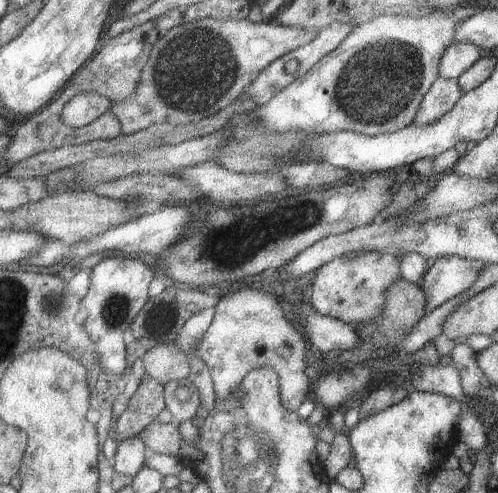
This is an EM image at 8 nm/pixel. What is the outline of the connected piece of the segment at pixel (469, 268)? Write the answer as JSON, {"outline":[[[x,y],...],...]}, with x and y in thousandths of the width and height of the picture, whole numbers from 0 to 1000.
{"outline":[[[918,517],[871,525],[841,572],[855,609],[853,633],[878,625],[918,594],[936,590],[954,568],[968,535]]]}

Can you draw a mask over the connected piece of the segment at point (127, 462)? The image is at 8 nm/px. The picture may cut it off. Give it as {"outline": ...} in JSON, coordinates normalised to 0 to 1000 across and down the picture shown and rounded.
{"outline":[[[275,882],[235,899],[225,937],[231,961],[269,968],[289,943],[289,921],[297,911]]]}

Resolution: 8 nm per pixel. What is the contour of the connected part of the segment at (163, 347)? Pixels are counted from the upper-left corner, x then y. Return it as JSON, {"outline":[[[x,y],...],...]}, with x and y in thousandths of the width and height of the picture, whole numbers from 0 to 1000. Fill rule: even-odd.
{"outline":[[[345,694],[319,696],[289,714],[289,755],[329,781],[341,771],[367,771],[384,753],[373,720]]]}

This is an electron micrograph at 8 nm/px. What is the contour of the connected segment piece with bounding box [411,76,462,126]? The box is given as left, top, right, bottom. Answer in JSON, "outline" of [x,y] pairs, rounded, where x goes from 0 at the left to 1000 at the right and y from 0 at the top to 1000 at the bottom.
{"outline":[[[878,156],[849,193],[825,254],[859,254],[882,243],[928,193],[916,160]]]}

